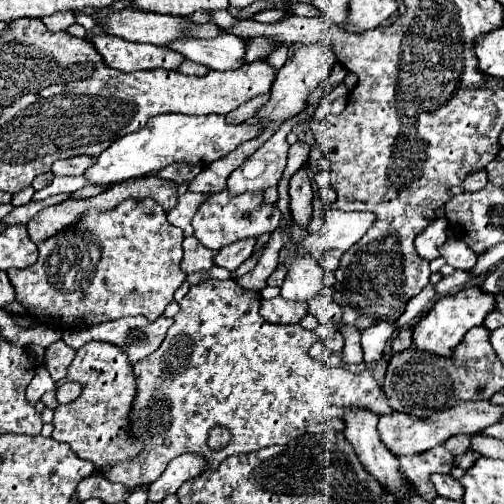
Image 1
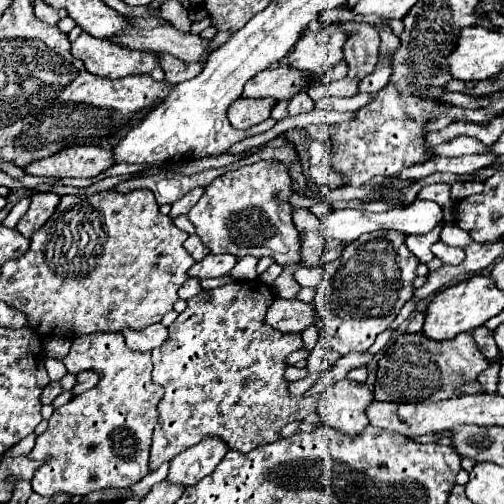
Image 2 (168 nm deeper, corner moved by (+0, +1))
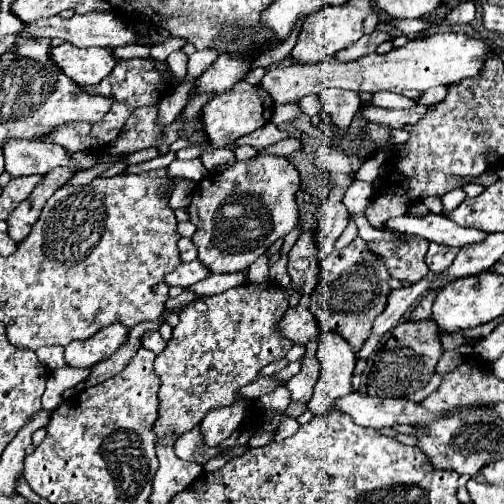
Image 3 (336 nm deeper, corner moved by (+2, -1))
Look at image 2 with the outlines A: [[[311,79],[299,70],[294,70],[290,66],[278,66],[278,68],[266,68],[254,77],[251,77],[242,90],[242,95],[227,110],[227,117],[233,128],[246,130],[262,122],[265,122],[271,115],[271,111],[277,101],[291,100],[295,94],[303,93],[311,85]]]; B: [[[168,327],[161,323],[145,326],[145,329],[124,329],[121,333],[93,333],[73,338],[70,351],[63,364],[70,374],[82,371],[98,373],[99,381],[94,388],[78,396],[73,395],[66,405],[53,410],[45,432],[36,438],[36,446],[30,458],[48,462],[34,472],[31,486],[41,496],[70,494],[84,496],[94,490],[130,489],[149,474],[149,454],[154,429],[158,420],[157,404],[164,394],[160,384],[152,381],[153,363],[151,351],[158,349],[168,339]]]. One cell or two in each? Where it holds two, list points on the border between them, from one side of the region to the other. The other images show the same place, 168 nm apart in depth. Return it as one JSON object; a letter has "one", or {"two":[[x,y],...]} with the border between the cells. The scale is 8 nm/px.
{"A":{"two":[[241,97],[256,98],[269,96],[277,100]]},"B":{"two":[[122,333],[125,343],[131,349],[134,351],[150,352]]}}

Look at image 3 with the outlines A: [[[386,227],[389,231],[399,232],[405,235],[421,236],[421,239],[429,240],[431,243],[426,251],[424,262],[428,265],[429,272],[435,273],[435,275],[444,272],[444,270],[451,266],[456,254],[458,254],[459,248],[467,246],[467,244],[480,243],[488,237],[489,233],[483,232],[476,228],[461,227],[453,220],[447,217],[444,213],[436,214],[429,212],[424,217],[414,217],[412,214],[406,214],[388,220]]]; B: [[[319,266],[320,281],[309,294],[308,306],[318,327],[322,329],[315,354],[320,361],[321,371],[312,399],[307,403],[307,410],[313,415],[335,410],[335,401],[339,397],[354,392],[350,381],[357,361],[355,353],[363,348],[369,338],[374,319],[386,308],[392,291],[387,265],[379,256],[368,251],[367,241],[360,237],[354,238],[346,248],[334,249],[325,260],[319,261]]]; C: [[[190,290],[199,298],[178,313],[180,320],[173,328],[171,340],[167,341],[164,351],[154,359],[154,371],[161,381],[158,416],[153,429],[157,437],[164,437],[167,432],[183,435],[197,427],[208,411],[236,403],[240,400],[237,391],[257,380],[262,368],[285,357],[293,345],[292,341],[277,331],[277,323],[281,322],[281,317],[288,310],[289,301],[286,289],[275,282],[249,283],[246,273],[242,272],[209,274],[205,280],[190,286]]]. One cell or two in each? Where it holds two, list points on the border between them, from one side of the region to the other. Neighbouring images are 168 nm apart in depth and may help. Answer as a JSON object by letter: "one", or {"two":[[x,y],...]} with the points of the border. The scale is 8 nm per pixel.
{"A":{"two":[[431,243],[441,243],[458,249]]},"B":{"two":[[322,330],[328,329],[340,334],[355,352]]},"C":{"two":[[246,282],[218,293],[210,295],[201,294],[199,296]]}}

